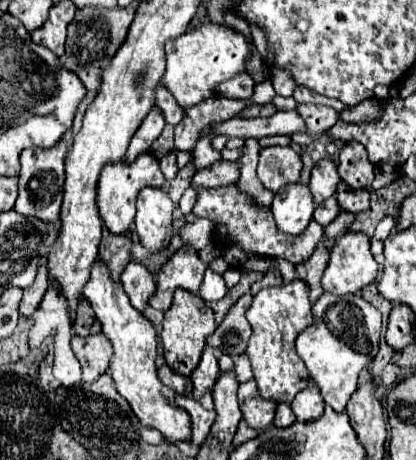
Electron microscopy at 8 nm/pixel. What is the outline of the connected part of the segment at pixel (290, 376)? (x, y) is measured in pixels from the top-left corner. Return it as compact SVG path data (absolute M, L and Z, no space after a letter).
M289 282L283 286L263 288L255 298L251 308L247 310L247 320L253 328L253 334L247 344L247 356L253 366L253 378L257 382L259 394L265 400L273 402L285 402L291 404L295 394L299 390L305 390L311 384L309 372L301 358L295 352L295 338L299 332L311 326L311 302L309 302L309 290L305 282Z

